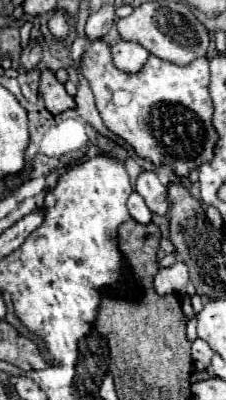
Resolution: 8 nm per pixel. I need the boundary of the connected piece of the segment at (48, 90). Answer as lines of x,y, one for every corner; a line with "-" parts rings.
43,71
41,73
41,83
39,83
39,91
43,95
43,103
47,107
49,113
59,115
63,111
75,109
75,99
65,91
65,87
55,79
55,75
51,71

